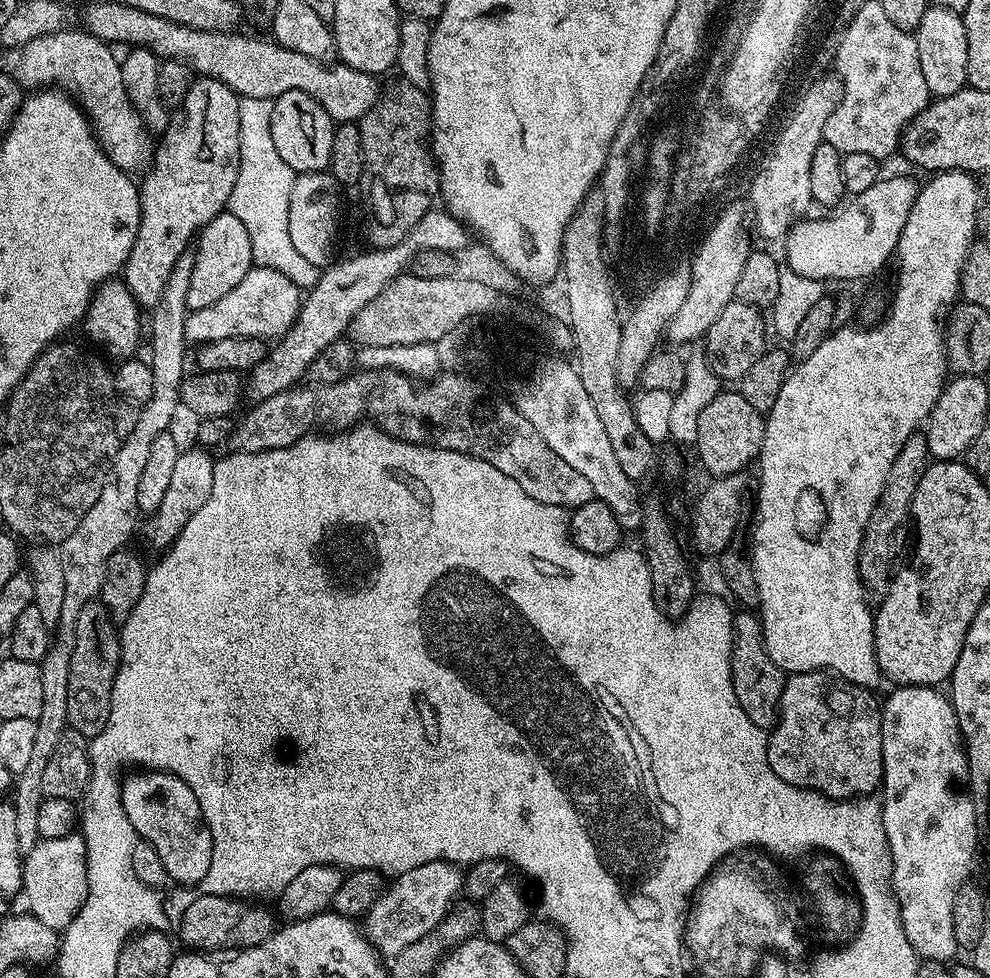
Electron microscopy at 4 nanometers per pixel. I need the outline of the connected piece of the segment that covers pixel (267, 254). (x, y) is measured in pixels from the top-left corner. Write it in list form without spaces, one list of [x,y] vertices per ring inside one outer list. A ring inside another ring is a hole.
[[[241,99],[240,169],[228,199],[227,211],[234,213],[238,222],[246,226],[246,234],[250,234],[252,258],[259,267],[278,270],[296,285],[304,286],[309,283],[310,267],[300,259],[289,231],[291,188],[296,176],[292,168],[282,162],[278,150],[274,150],[274,138],[270,134],[271,117],[272,101]]]

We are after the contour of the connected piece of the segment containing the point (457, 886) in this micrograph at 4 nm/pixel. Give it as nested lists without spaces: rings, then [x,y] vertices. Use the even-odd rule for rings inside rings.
[[[447,860],[426,862],[400,873],[385,887],[382,898],[368,911],[366,935],[372,941],[373,948],[381,957],[395,958],[402,950],[406,950],[406,946],[410,946],[410,942],[418,942],[435,930],[461,892],[461,869]]]

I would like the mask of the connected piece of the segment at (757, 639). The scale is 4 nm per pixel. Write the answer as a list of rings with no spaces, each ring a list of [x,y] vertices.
[[[740,610],[735,613],[732,622],[732,685],[734,694],[746,710],[746,718],[754,722],[754,726],[771,730],[775,728],[776,721],[780,718],[780,699],[784,690],[786,673],[778,667],[774,658],[770,658],[768,648],[764,644],[764,626],[760,622],[759,615],[748,610]]]

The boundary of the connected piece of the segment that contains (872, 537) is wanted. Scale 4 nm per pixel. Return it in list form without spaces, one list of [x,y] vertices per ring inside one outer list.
[[[917,430],[906,440],[902,450],[898,450],[898,458],[894,458],[894,466],[890,466],[890,474],[886,474],[886,482],[882,486],[882,494],[874,506],[860,543],[860,560],[894,560],[892,539],[900,527],[905,527],[912,510],[914,490],[918,490],[918,482],[922,482],[922,474],[928,469],[930,457],[928,443],[923,431]]]

